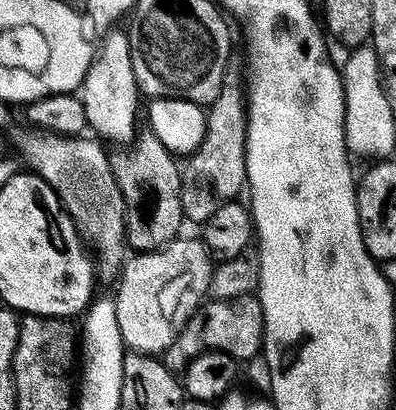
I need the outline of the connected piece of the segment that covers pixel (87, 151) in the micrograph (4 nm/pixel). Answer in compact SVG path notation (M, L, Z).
M31 130L18 141L20 155L28 163L27 168L39 174L58 195L81 240L95 253L100 245L112 241L112 233L124 234L124 199L113 177L109 154L103 149L105 146L92 137L84 139L82 135L63 136Z

